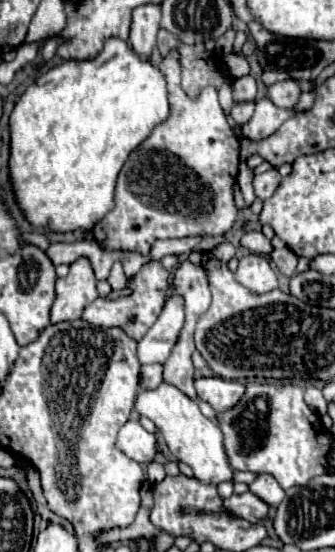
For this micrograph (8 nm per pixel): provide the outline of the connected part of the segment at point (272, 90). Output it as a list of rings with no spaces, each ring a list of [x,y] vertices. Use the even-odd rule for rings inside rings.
[[[282,81],[282,83],[274,83],[268,87],[268,99],[276,107],[292,109],[298,103],[298,97],[300,97],[300,89],[294,81]]]

